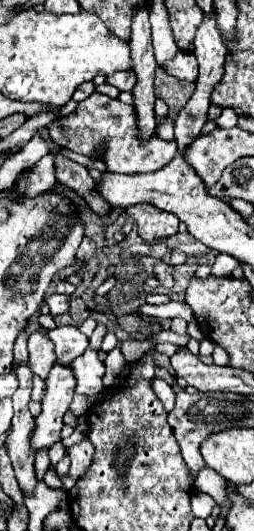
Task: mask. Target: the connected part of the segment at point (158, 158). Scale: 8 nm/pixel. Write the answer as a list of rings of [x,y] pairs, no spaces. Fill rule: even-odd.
[[[92,93],[88,99],[78,103],[78,107],[48,125],[50,137],[58,147],[66,147],[80,155],[92,155],[102,143],[106,145],[104,163],[112,173],[152,173],[162,169],[174,155],[176,155],[176,143],[168,143],[160,137],[150,137],[148,141],[140,141],[136,135],[136,111],[134,105],[120,103],[118,99],[110,99],[106,95]]]

